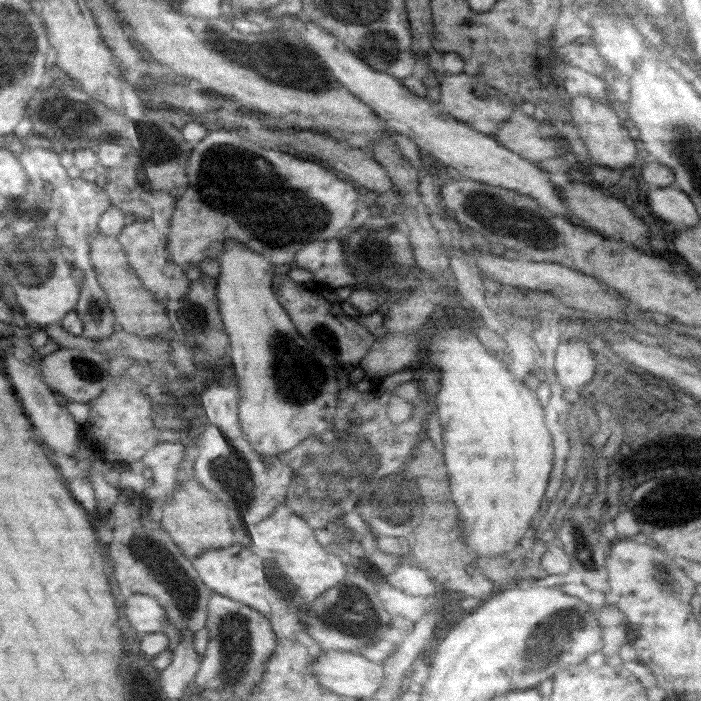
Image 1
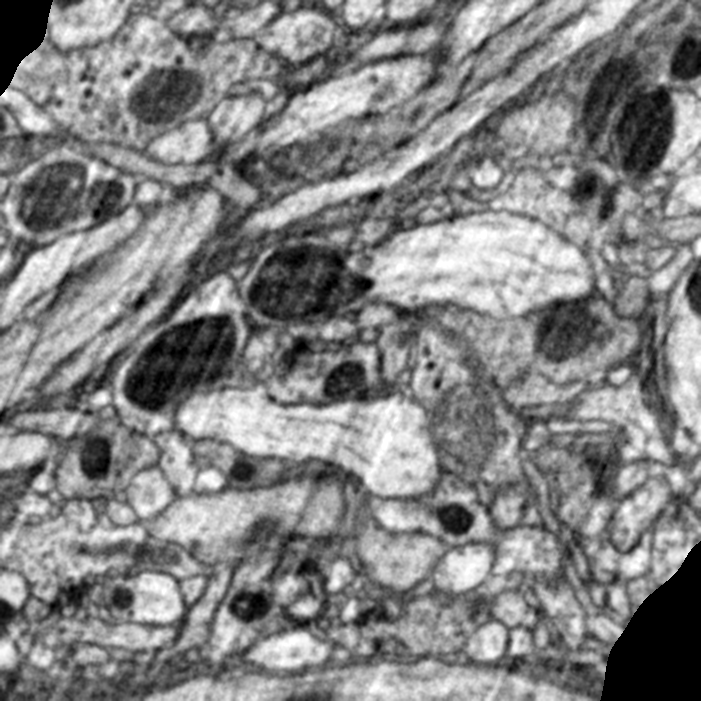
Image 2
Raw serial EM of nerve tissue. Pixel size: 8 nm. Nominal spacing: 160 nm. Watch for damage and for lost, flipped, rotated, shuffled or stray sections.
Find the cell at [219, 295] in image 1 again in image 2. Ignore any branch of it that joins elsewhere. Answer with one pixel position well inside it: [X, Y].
[381, 440]

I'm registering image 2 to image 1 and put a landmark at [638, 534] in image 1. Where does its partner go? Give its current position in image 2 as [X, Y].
[657, 174]

